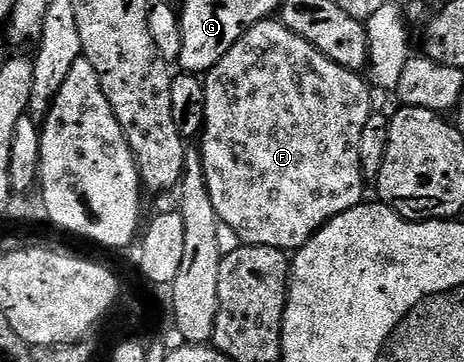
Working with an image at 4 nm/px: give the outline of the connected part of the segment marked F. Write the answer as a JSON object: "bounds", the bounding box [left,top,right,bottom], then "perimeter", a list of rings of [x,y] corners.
{"bounds":[198,18,374,253],"perimeter":[[[275,18],[266,19],[263,23],[256,23],[246,32],[203,76],[204,92],[206,93],[206,113],[204,114],[204,130],[198,139],[198,150],[202,157],[206,185],[210,189],[210,201],[214,201],[214,209],[218,213],[221,224],[228,227],[237,235],[241,244],[253,247],[254,245],[270,245],[279,251],[295,253],[300,250],[314,233],[318,233],[334,217],[346,213],[350,209],[365,202],[364,186],[366,180],[362,173],[362,165],[358,161],[358,145],[362,141],[362,129],[366,121],[374,113],[372,95],[369,84],[360,80],[361,76],[354,71],[348,71],[342,65],[336,64],[328,56],[306,42],[298,33],[286,29],[284,24]]]}

